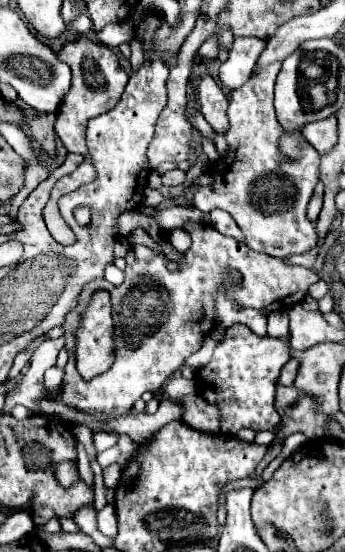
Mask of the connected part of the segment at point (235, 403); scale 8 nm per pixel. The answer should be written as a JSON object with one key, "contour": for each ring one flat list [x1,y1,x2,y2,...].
{"contour":[[233,325,227,329,225,339,215,347,211,363,199,369,195,381,197,391,203,399,217,405,221,411,221,431,235,435,239,429,247,427,253,431,275,429,281,421,273,407,275,385,281,367,291,359,289,341,275,337,259,337,249,327]]}

